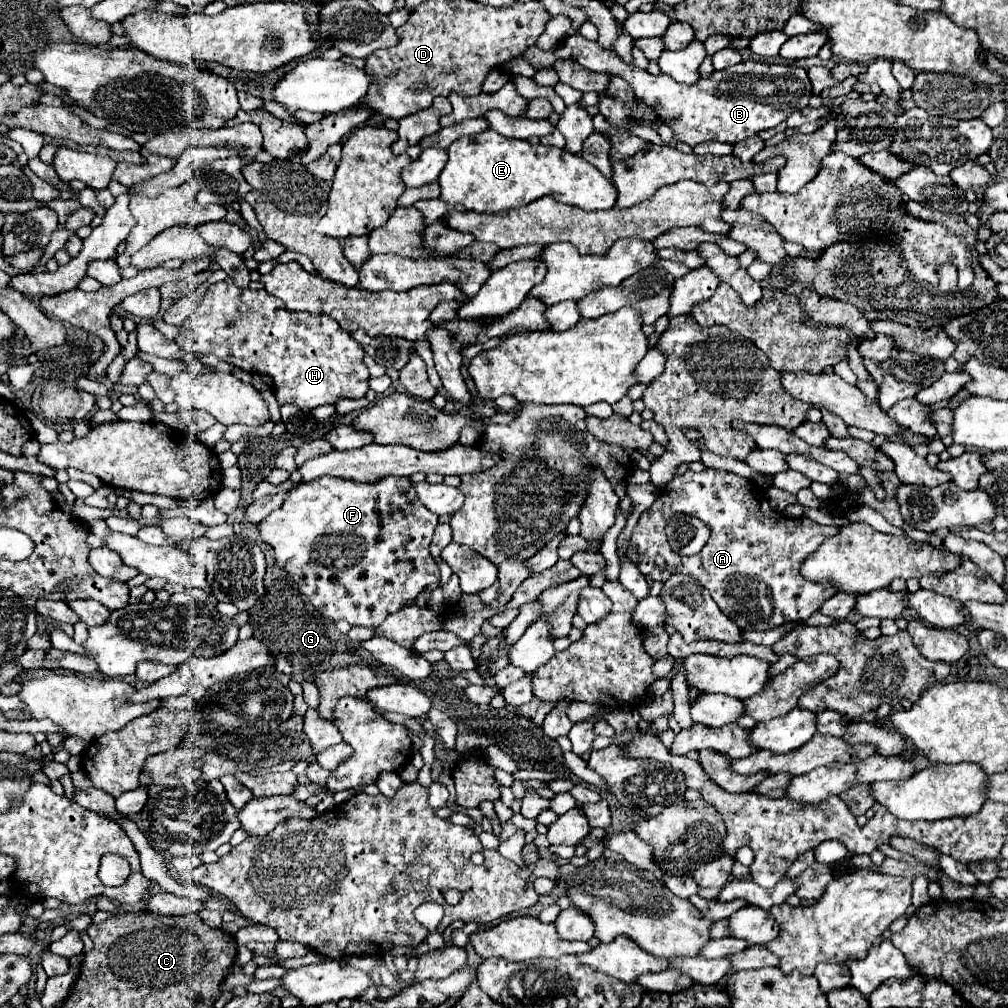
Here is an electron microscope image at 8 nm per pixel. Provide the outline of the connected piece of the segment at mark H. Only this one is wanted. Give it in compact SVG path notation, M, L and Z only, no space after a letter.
M230 277L206 289L194 313L180 327L180 335L176 343L188 353L196 353L196 355L212 353L220 361L240 367L246 373L270 375L274 379L274 395L278 403L280 405L292 403L292 405L298 405L302 411L304 409L308 411L326 403L336 403L338 399L344 399L344 397L360 399L368 391L370 373L362 361L364 347L356 343L348 331L340 329L340 325L336 325L332 317L328 317L326 313L312 315L308 311L292 313L284 309L280 299L272 297L264 289L262 291L254 291L250 287L240 289L234 285Z

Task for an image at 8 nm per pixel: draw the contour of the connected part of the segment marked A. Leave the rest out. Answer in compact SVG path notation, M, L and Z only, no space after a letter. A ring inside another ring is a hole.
M706 469L702 473L686 471L684 475L674 477L664 489L660 489L654 505L642 513L638 525L632 531L626 555L640 569L640 573L644 577L648 577L650 581L666 581L674 573L694 577L696 581L700 581L700 585L704 585L710 591L712 599L718 603L722 613L728 615L742 631L744 629L764 631L764 629L772 629L772 627L778 627L788 621L806 621L812 613L820 611L820 605L828 597L832 597L836 593L836 589L832 589L832 585L816 585L812 581L804 581L804 577L800 577L800 565L804 563L808 553L816 551L824 539L836 535L838 531L840 531L838 527L824 527L824 525L810 521L808 517L792 519L784 513L774 511L768 503L764 487L758 487L754 481L742 479L734 473L716 471L716 469ZM672 513L696 515L698 519L702 519L706 525L712 527L712 535L700 553L696 553L692 557L682 557L672 551L666 531L664 531L666 521ZM656 555L662 555L666 559L666 563L668 563L666 571L656 569L656 565L654 565Z

